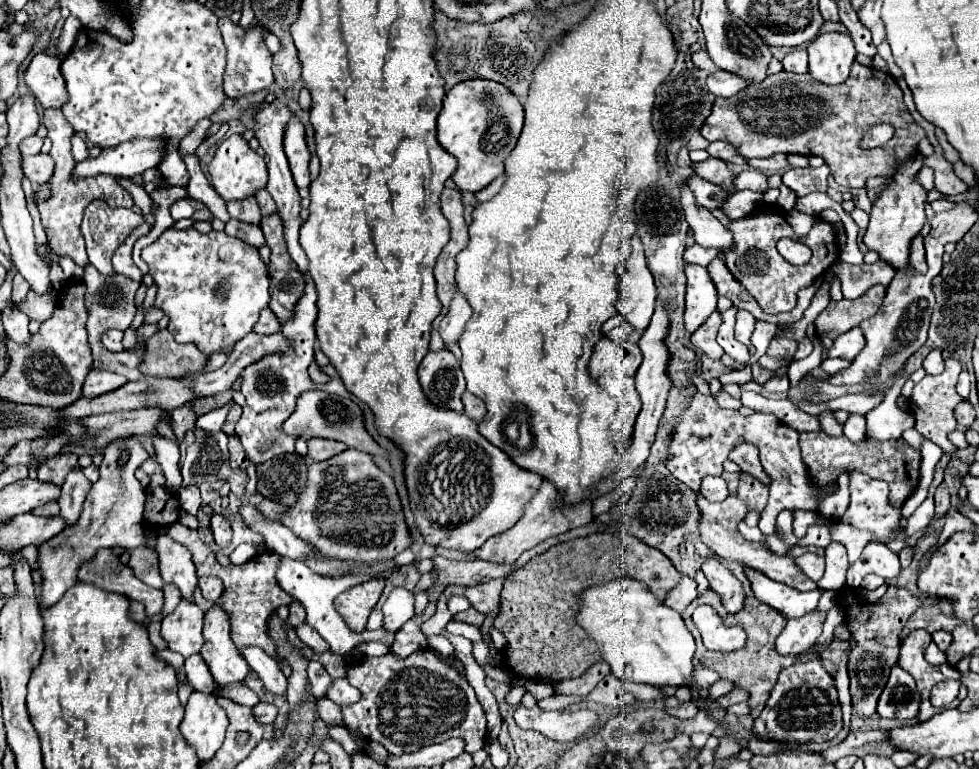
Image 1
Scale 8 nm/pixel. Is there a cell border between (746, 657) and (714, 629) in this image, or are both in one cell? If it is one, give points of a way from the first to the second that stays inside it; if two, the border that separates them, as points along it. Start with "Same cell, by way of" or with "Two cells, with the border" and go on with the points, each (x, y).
Two cells, with the border (701, 636), (707, 650), (724, 653), (740, 650), (745, 645), (746, 633), (744, 633), (742, 625), (735, 623)

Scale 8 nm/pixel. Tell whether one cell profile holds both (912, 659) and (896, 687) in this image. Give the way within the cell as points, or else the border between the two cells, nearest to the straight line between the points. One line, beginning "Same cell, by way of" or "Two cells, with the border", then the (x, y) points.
Two cells, with the border (898, 665), (904, 671), (907, 671), (909, 674), (911, 674), (911, 676), (915, 679), (916, 687), (920, 696), (919, 711), (917, 717)

